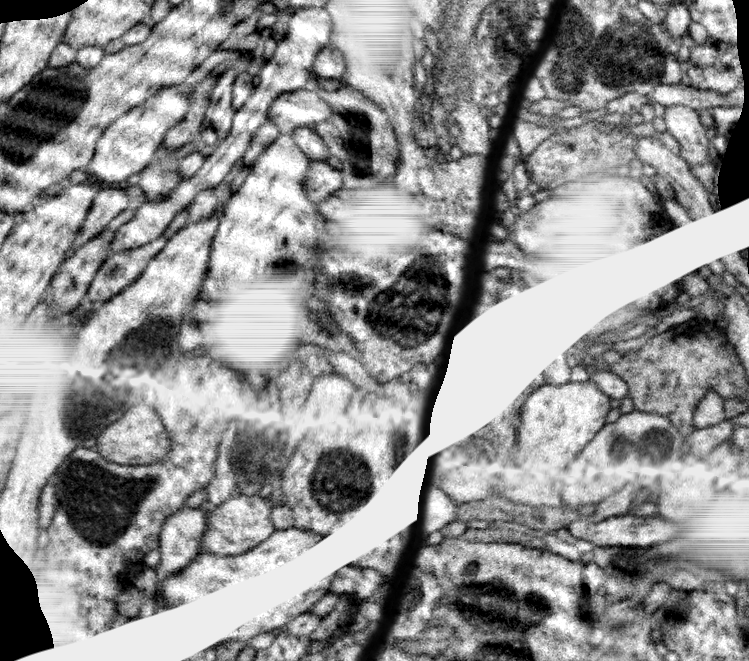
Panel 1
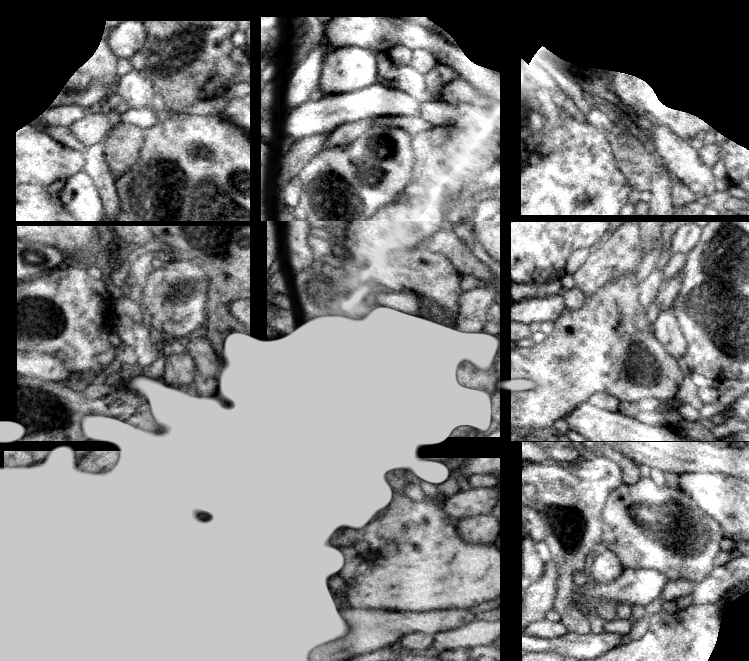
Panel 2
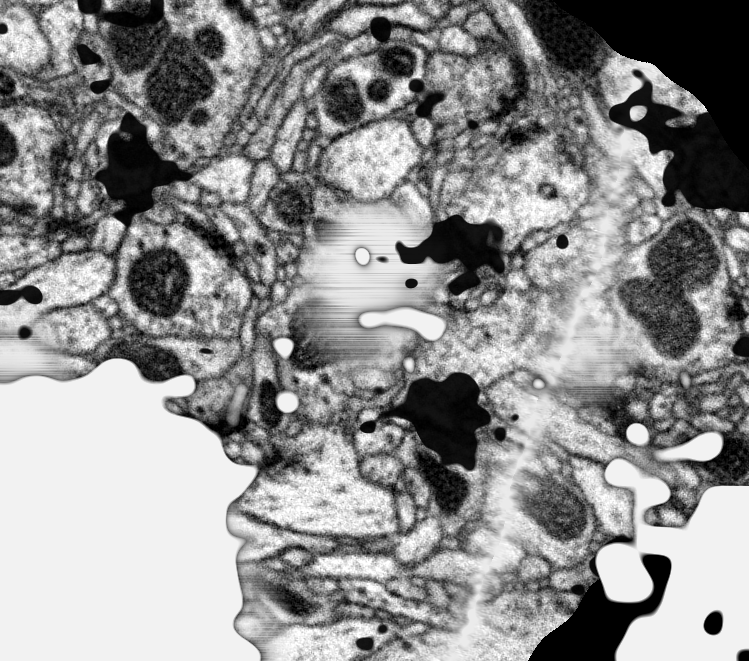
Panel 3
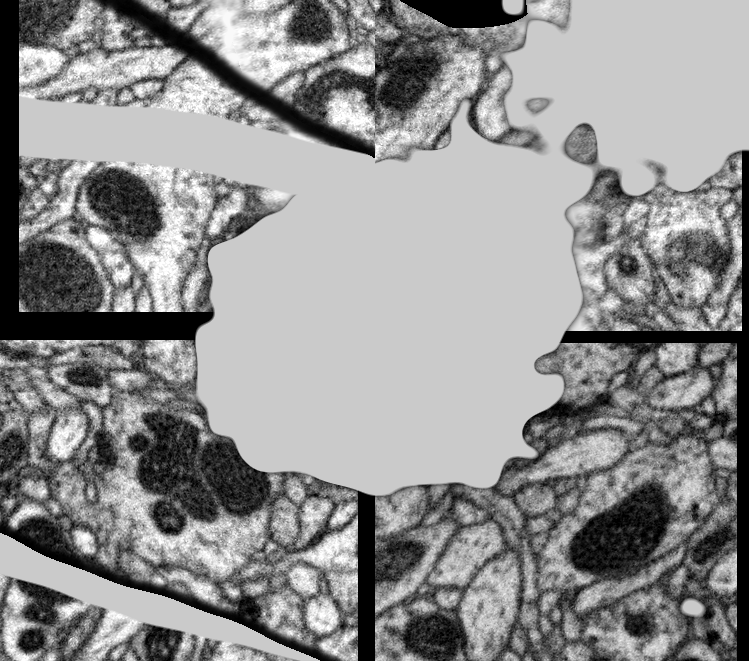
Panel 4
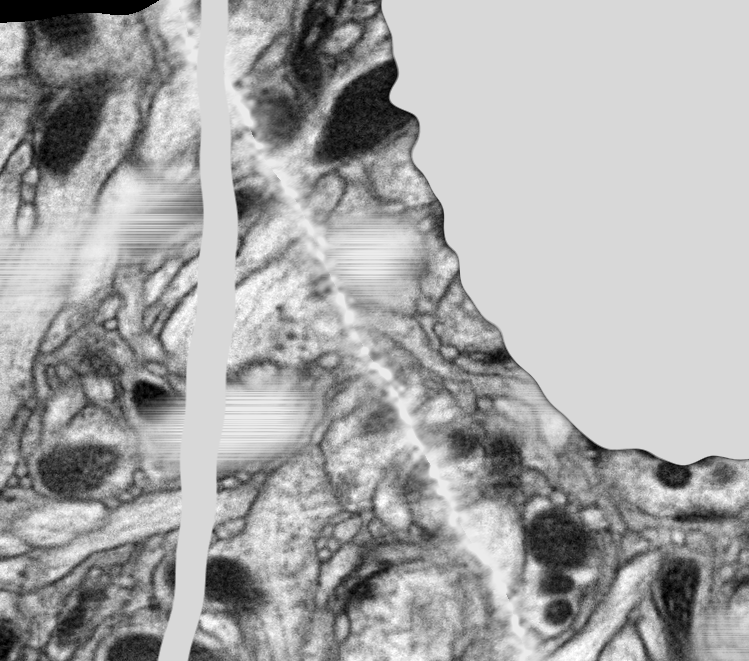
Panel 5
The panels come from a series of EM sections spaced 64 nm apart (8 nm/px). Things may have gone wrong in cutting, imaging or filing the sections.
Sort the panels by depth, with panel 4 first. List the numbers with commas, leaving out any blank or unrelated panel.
4, 5, 2, 3, 1

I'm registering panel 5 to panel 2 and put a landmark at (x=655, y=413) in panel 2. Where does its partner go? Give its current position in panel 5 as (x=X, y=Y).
(x=155, y=549)

